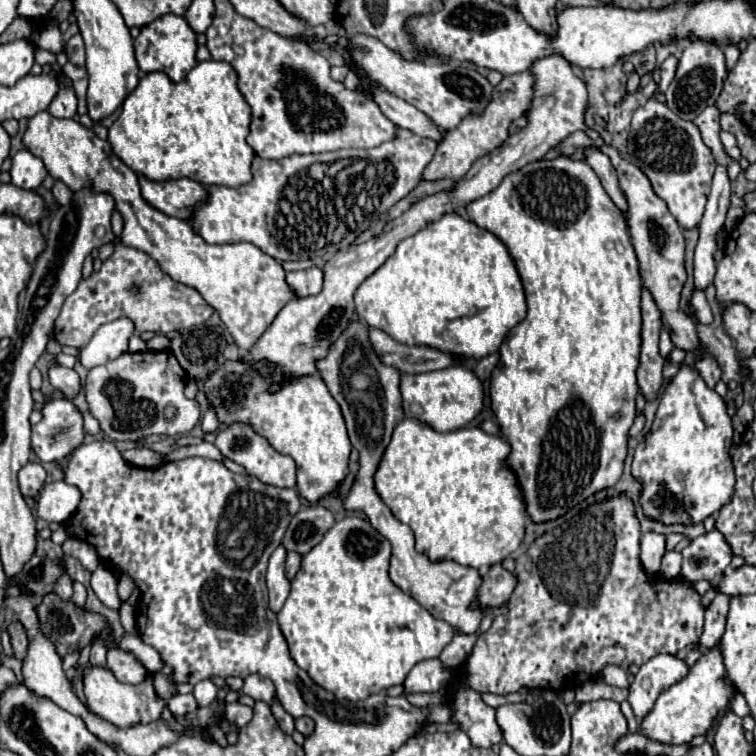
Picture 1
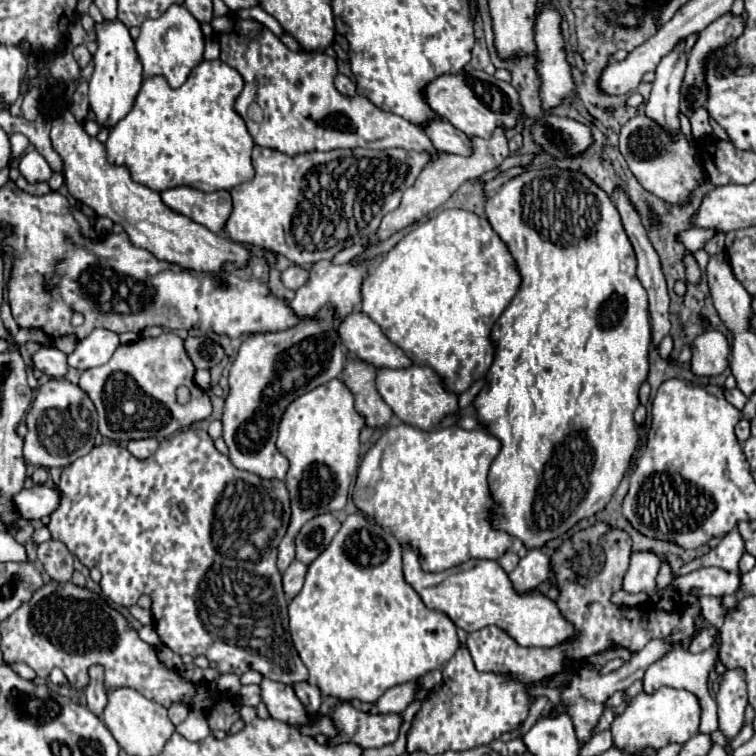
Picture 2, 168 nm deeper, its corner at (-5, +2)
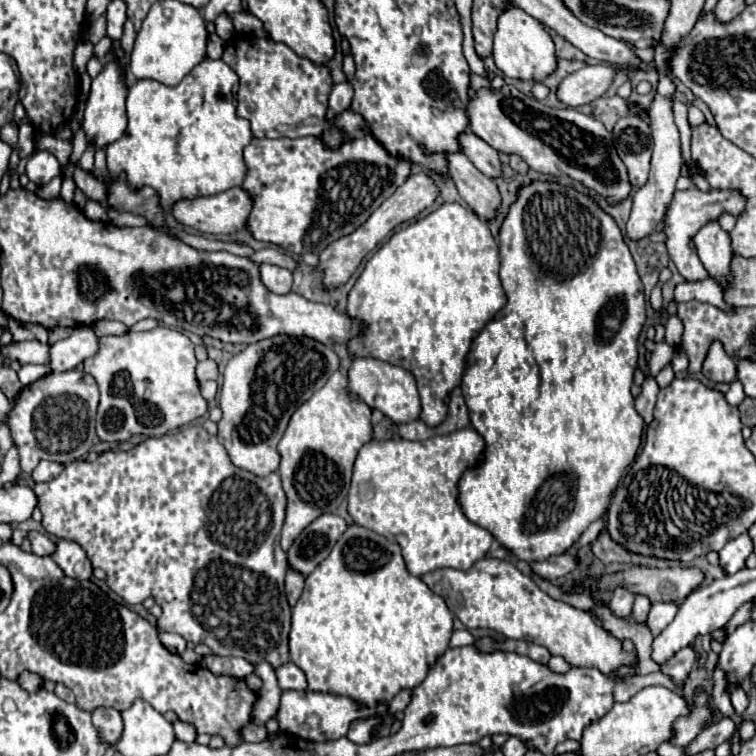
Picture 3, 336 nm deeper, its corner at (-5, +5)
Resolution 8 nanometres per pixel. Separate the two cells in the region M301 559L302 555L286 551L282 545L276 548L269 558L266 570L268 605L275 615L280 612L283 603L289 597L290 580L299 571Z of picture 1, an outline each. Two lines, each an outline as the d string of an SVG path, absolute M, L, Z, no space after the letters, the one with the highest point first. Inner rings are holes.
M280 545L272 552L266 570L266 585L268 588L269 609L275 613L280 612L283 603L290 593L290 580L285 574L284 562L286 559L286 549Z
M286 551L284 567L288 580L293 579L295 574L299 571L299 567L301 567L301 559L302 555L297 554L297 552Z

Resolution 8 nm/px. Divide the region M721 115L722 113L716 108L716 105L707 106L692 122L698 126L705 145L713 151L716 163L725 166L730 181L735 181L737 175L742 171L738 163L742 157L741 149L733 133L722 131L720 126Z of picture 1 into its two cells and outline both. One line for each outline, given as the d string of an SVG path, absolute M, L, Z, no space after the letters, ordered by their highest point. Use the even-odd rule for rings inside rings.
M716 105L707 106L692 122L698 126L705 145L713 151L716 163L725 166L728 170L730 181L735 181L742 169L739 167L739 163L733 161L732 158L727 156L727 153L724 152L720 140L720 133L722 131L720 126L721 115L722 113L716 108Z
M721 131L720 140L727 156L730 156L733 161L738 163L741 160L742 154L735 135L729 131Z

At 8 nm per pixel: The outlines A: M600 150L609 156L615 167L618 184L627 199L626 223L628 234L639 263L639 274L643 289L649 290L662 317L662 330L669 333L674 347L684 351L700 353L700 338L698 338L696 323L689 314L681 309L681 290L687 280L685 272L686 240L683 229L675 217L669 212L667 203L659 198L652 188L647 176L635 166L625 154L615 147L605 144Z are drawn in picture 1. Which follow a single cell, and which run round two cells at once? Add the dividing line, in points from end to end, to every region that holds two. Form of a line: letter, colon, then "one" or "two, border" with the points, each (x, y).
A: one

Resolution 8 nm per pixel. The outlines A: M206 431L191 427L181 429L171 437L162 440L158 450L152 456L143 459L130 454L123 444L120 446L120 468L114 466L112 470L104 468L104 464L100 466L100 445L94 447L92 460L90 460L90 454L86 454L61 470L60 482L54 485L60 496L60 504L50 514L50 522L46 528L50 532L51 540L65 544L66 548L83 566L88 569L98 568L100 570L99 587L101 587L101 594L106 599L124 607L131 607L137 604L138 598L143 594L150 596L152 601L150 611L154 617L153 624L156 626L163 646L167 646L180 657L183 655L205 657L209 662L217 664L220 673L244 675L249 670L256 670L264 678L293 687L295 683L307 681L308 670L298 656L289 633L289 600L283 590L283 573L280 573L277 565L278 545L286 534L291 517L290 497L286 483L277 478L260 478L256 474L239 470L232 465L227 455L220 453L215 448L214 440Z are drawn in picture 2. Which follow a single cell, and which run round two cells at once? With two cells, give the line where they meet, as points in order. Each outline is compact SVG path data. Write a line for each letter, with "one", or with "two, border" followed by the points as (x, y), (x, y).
A: one

